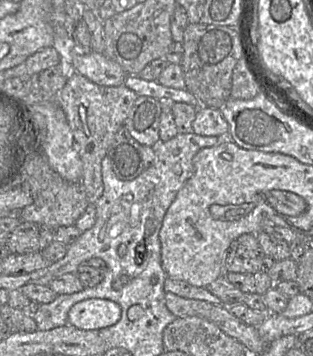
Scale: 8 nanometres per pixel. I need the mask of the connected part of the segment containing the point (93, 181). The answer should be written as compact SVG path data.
M70 71L66 84L57 95L57 103L65 113L83 164L81 184L90 199L97 199L103 192L102 160L116 133L124 126L137 97L124 84L102 86L76 71Z

